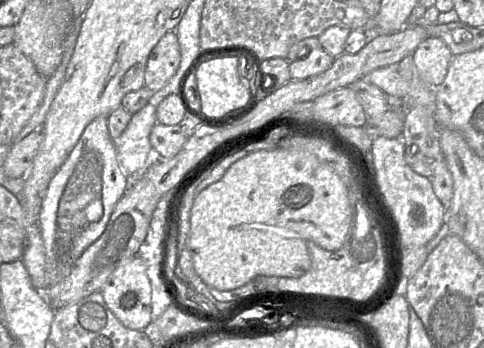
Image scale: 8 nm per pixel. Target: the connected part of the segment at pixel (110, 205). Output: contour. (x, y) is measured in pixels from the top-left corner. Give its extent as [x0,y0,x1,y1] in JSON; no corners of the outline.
[38,117,130,289]

